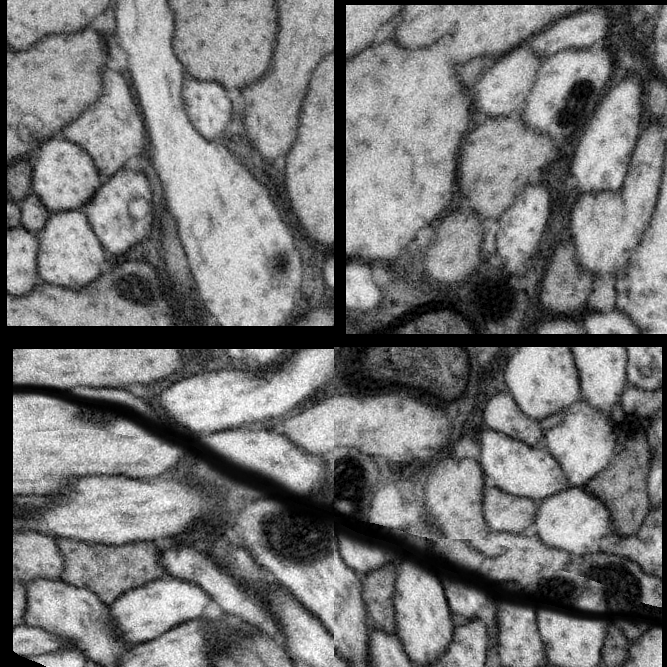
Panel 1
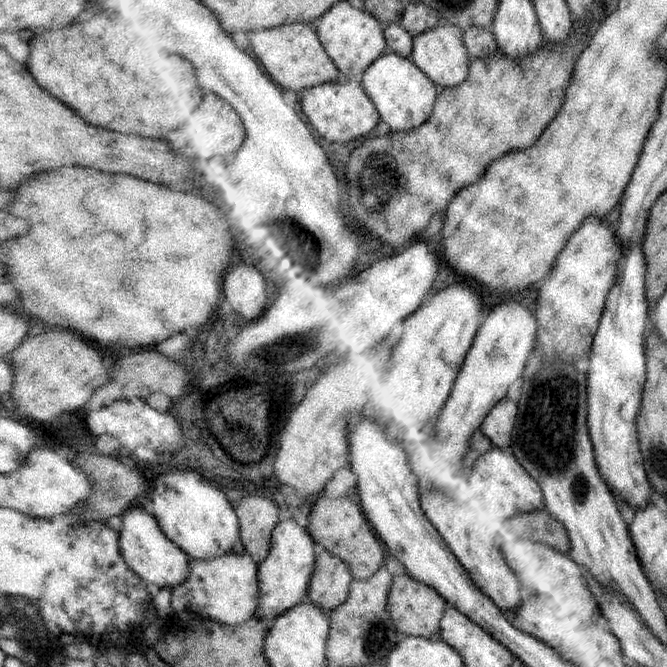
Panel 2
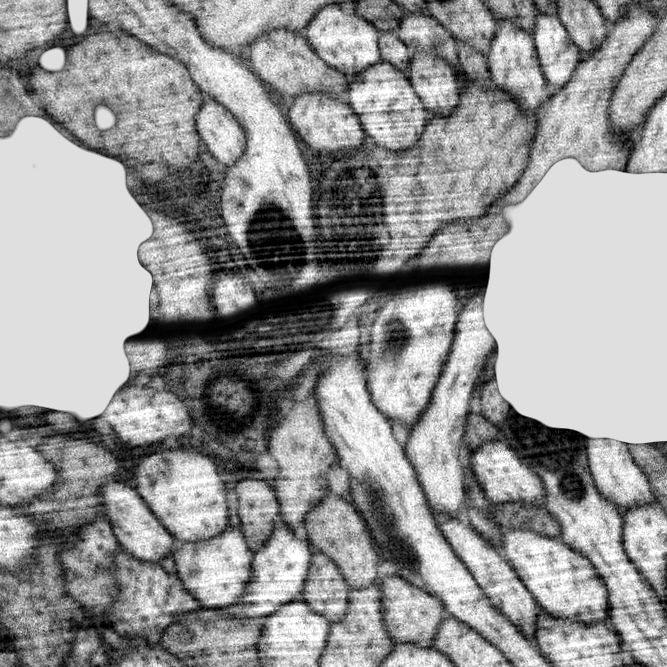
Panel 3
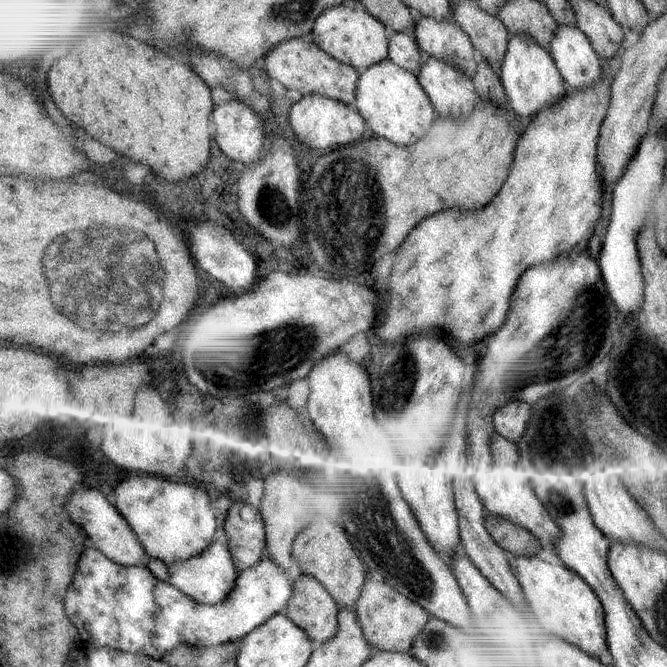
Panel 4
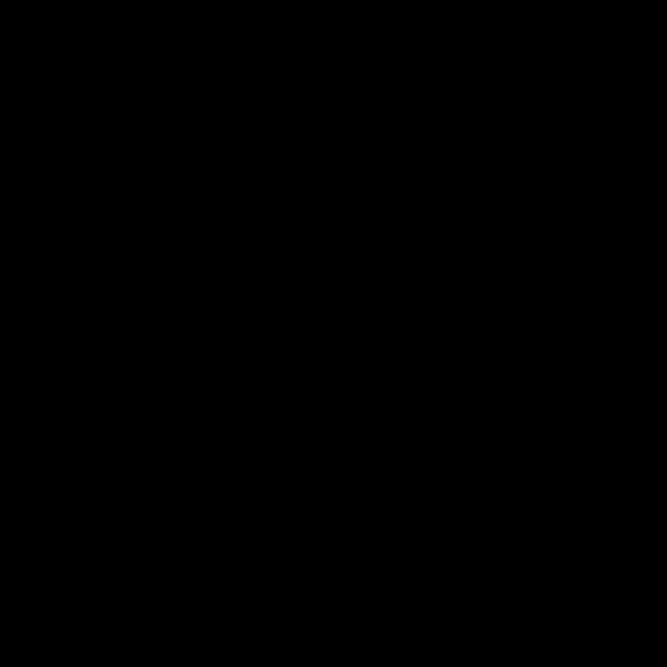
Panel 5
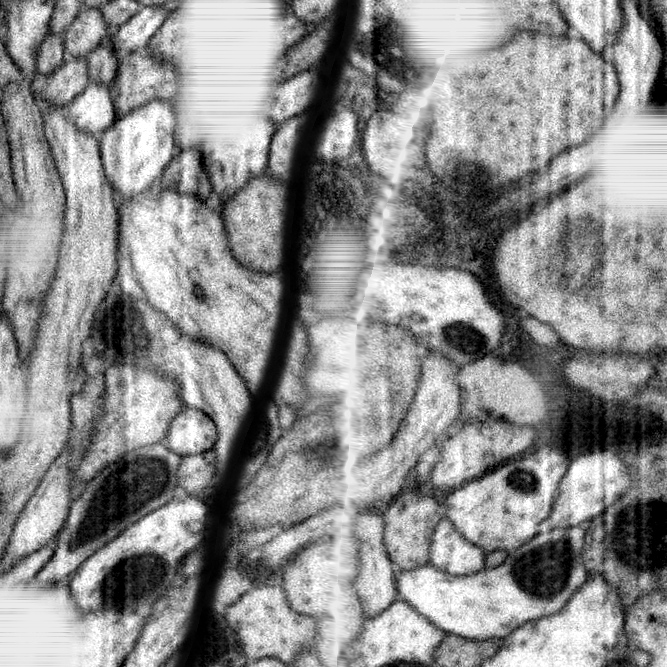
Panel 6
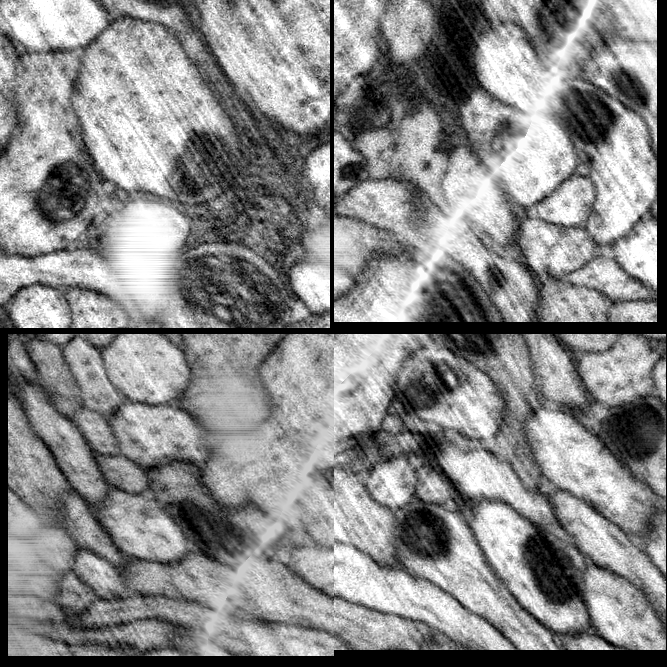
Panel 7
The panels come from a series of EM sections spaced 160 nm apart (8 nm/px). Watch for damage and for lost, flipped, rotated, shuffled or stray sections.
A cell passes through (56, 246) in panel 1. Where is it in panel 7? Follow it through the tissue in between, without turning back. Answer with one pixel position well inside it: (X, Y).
(145, 365)

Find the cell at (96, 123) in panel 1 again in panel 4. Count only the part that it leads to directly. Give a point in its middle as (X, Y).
(299, 65)

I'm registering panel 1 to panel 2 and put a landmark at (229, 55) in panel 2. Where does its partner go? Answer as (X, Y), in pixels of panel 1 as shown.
(150, 79)

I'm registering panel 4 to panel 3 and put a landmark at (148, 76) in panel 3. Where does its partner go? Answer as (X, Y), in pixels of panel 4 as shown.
(157, 70)

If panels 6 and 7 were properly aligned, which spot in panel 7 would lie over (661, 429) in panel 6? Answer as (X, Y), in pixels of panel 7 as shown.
(463, 8)

